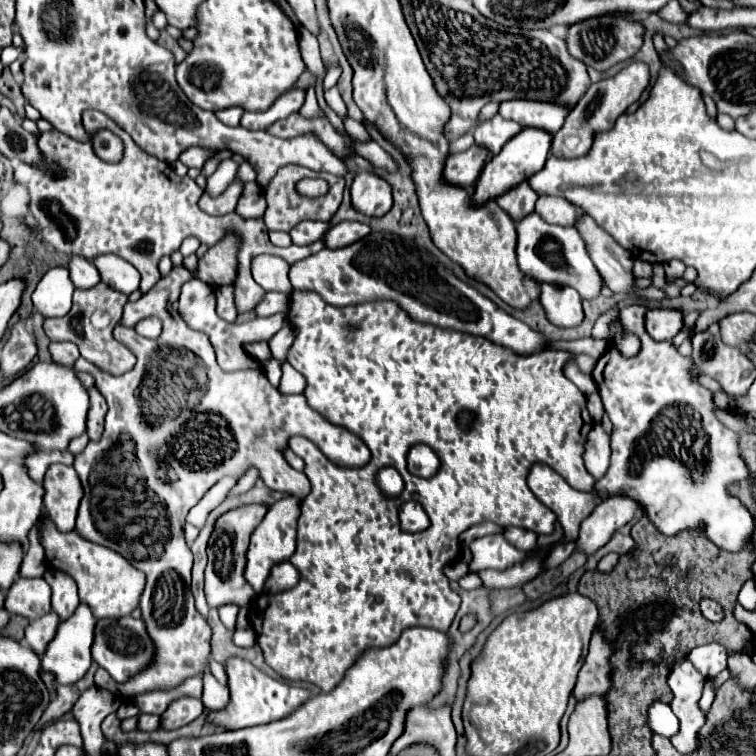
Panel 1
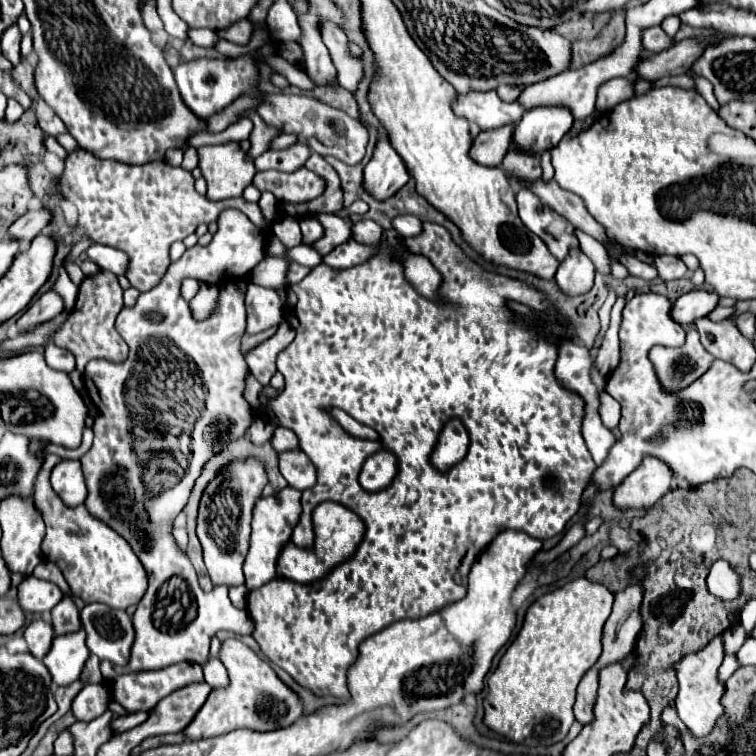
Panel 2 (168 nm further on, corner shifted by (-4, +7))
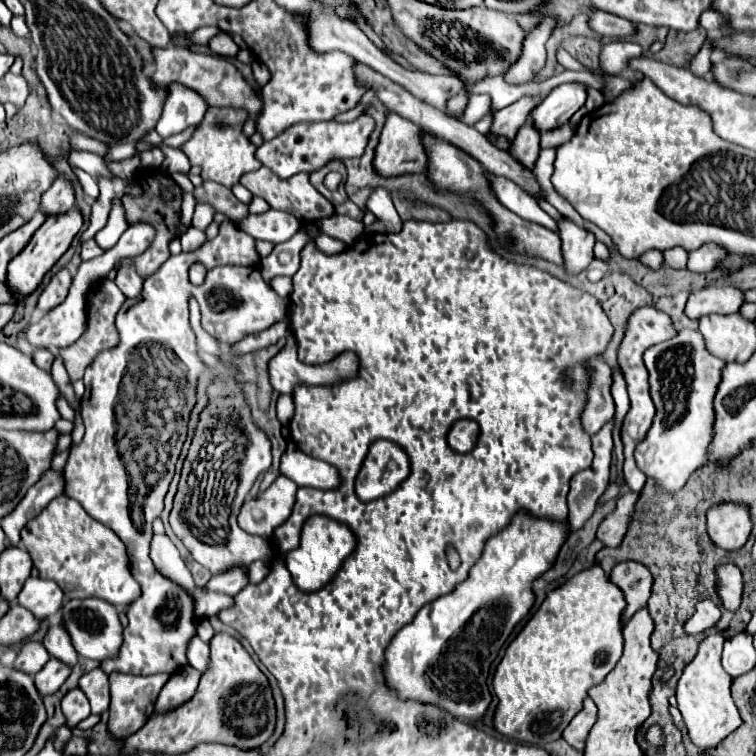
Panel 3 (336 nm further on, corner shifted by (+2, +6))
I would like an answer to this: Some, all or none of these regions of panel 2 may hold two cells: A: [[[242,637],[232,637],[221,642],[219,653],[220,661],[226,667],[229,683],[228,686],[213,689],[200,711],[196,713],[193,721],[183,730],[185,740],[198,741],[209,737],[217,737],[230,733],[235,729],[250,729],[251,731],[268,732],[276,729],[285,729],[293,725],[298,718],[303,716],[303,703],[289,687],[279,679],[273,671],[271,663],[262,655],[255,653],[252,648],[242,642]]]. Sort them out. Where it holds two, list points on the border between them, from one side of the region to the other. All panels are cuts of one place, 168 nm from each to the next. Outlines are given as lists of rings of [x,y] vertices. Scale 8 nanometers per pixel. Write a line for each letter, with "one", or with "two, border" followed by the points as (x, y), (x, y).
A: one

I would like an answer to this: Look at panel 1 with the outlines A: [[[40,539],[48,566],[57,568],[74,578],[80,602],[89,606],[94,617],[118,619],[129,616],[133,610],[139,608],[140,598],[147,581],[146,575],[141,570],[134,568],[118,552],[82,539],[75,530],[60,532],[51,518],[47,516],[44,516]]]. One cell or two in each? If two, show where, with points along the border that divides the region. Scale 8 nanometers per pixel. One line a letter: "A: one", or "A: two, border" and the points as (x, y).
A: one

